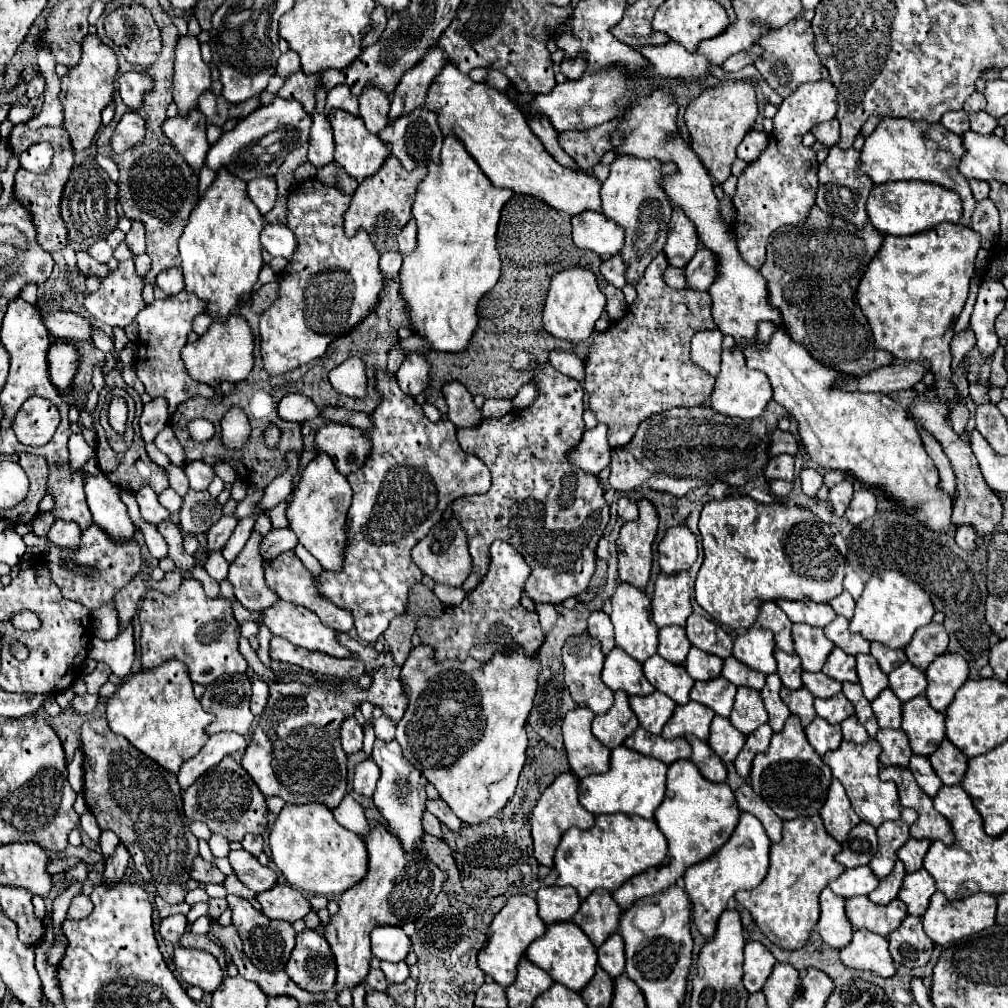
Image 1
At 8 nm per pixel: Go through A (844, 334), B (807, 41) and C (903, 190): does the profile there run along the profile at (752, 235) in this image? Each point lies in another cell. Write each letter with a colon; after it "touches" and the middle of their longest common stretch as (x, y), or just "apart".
A: touches (783, 227)
B: touches (801, 84)
C: apart

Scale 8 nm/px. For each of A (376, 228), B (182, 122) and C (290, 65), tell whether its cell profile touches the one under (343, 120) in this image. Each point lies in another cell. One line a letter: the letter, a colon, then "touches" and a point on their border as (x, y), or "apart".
A: touches (378, 171)
B: apart
C: apart

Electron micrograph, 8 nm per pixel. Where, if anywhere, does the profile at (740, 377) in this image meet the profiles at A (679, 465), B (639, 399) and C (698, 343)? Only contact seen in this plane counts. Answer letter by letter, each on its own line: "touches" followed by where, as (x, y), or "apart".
A: touches (738, 417)
B: touches (712, 391)
C: touches (720, 363)

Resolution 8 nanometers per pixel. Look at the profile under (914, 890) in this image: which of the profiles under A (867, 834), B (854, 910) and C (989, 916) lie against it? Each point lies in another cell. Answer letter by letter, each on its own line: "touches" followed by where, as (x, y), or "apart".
A: apart
B: touches (903, 903)
C: touches (928, 903)

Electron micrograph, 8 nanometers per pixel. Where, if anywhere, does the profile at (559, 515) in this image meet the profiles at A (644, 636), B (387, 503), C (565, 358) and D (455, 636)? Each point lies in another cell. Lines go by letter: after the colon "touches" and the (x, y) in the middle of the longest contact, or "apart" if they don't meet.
A: apart
B: touches (481, 461)
C: touches (574, 378)
D: touches (489, 562)

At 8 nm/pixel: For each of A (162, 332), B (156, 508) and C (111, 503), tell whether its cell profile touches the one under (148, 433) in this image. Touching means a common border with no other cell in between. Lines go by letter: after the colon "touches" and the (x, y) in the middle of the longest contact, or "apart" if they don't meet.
A: touches (165, 401)
B: apart
C: apart

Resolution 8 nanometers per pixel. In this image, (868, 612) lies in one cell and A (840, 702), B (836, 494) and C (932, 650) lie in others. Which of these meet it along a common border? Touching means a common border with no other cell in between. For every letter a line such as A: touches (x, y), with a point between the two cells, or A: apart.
A: apart
B: apart
C: touches (916, 631)

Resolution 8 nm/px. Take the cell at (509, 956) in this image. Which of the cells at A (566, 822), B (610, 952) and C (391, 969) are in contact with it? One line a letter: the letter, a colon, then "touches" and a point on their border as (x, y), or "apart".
A: apart
B: apart
C: apart

